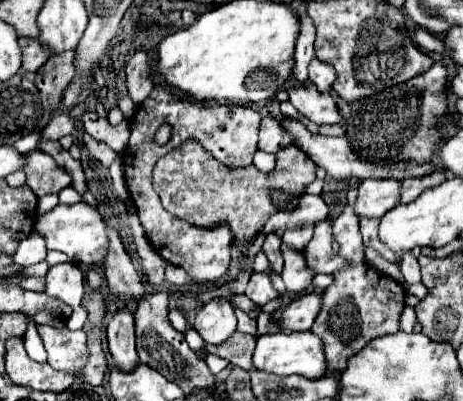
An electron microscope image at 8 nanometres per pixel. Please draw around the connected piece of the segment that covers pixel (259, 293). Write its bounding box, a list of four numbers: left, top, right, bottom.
[246,271,278,305]

